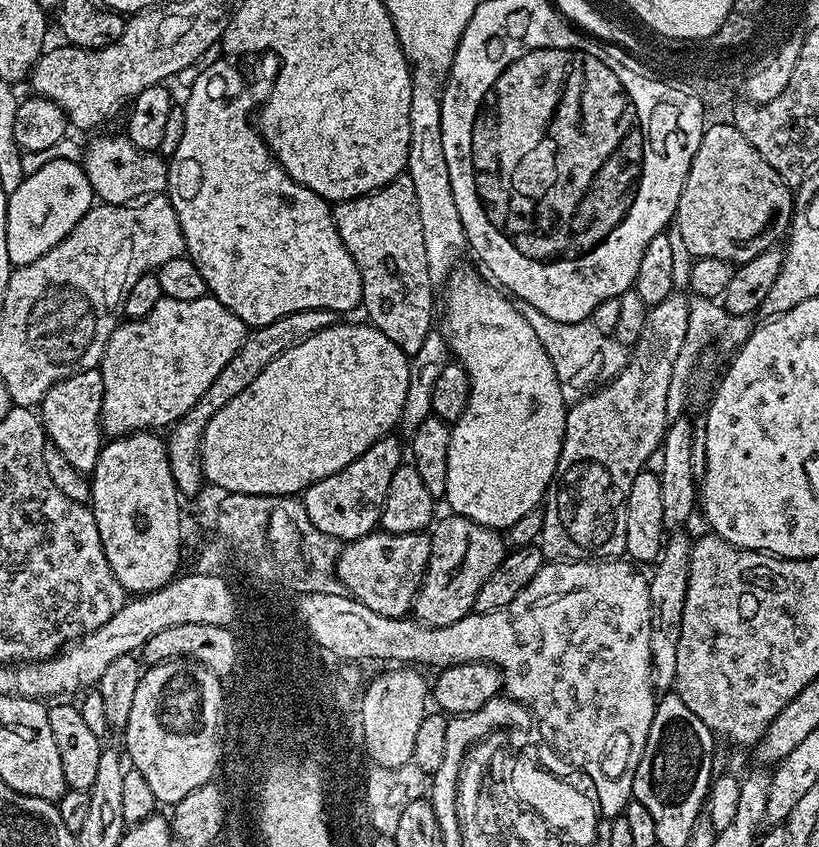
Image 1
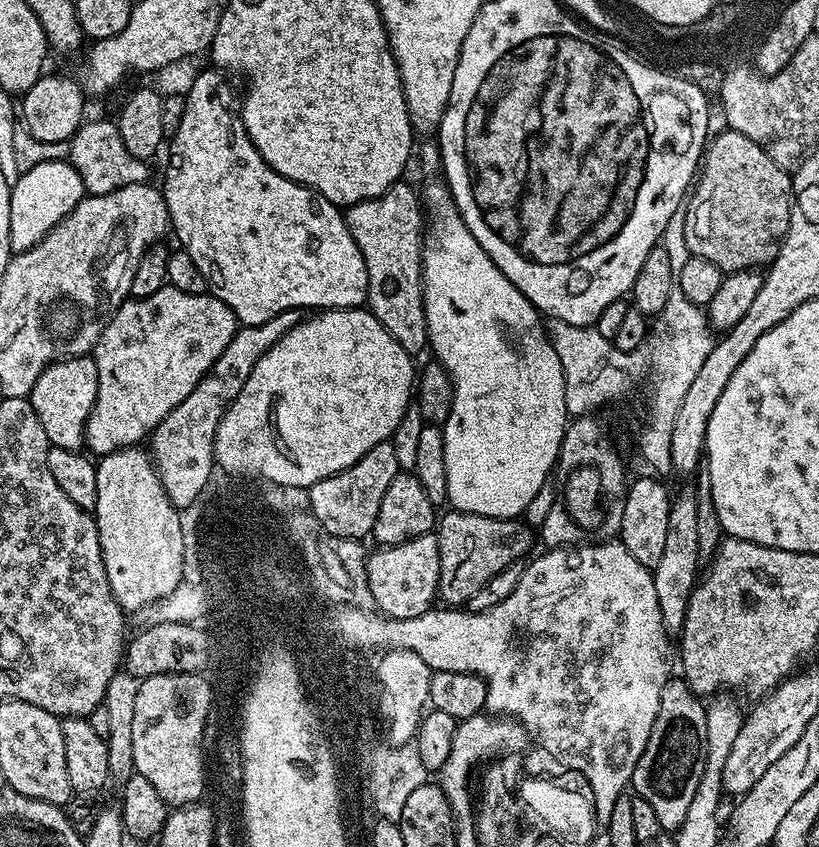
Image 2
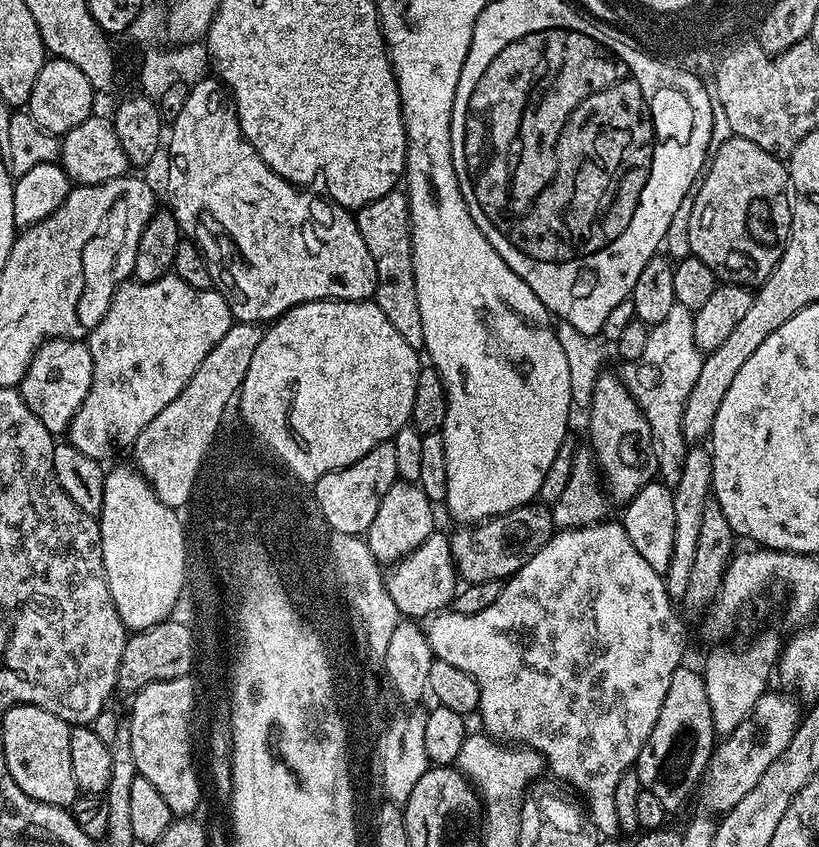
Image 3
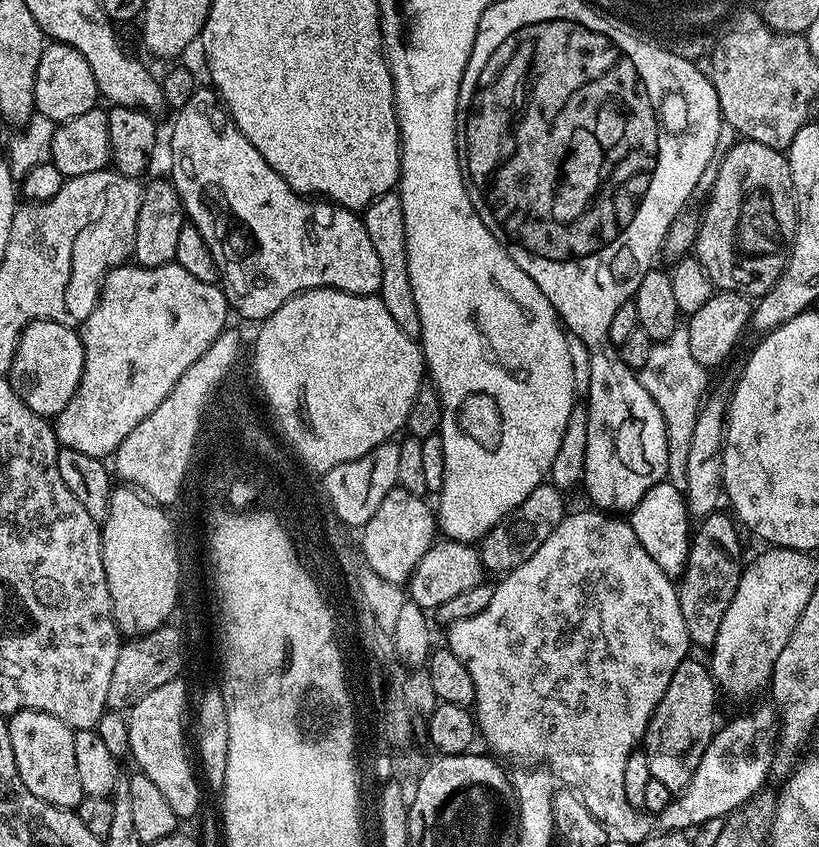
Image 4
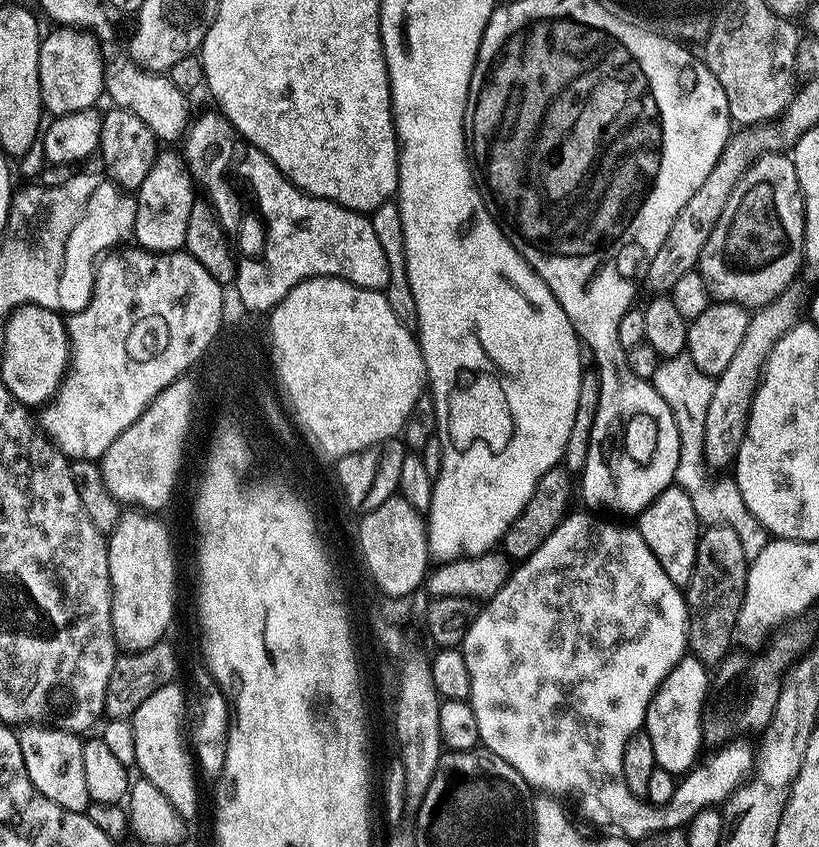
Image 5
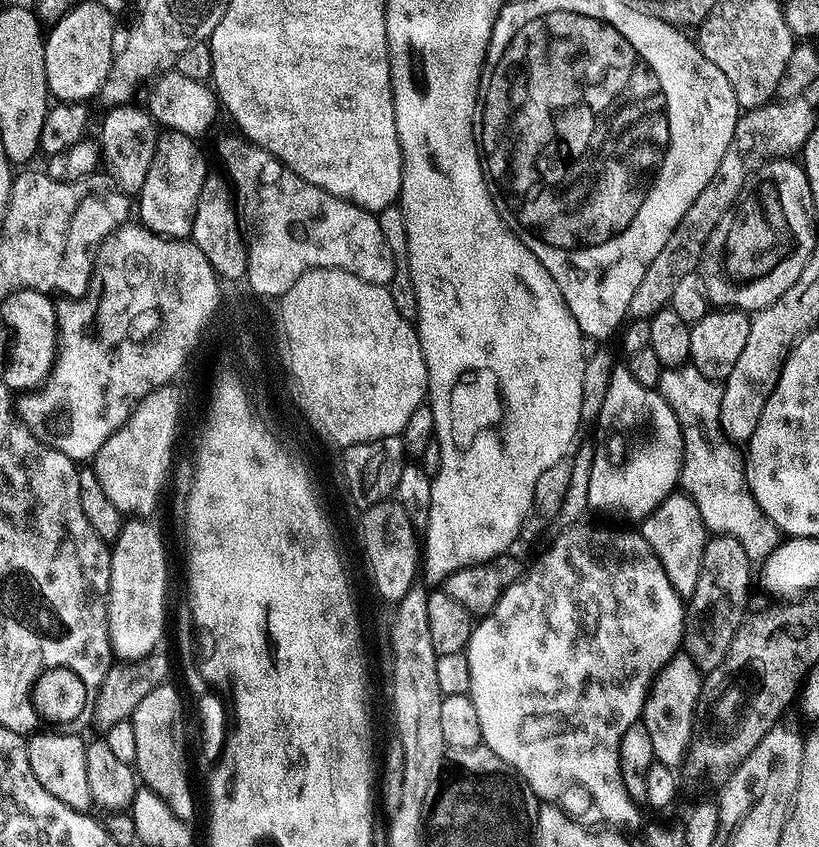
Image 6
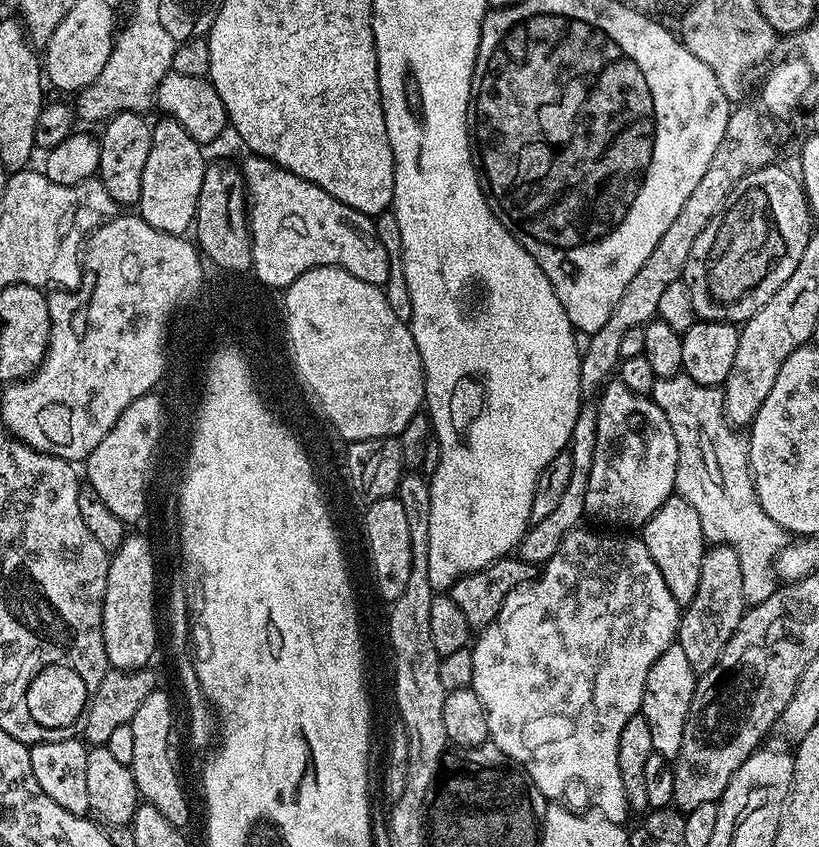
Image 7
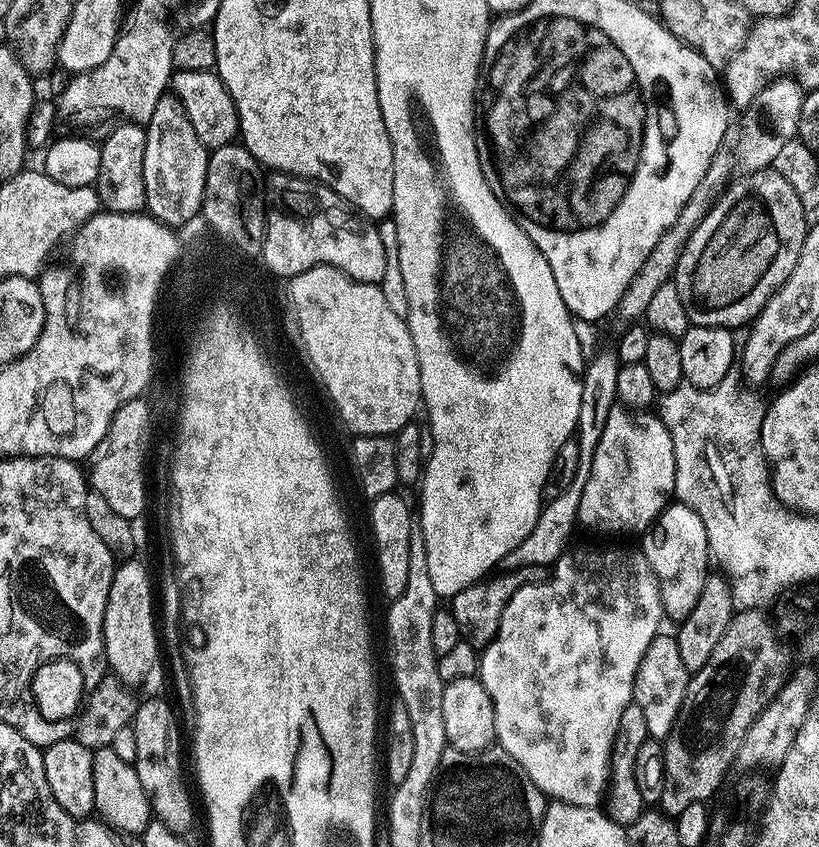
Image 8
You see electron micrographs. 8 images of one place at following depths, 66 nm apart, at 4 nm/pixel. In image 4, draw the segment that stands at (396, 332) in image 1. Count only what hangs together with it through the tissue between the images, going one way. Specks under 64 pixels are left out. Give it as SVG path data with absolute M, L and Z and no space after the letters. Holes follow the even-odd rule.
M399 191L387 192L363 209L362 219L366 234L378 252L378 262L382 264L382 286L378 293L380 301L390 312L390 318L398 324L402 334L416 338L420 334L418 306L414 302L414 290L410 290L410 274L408 273L408 255L406 254L406 222L400 201Z

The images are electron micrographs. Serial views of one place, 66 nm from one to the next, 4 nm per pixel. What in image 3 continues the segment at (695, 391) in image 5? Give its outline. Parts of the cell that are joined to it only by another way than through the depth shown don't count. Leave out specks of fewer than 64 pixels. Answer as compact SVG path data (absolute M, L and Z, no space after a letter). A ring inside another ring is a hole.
M676 303L662 322L649 327L640 360L625 363L622 368L622 383L638 402L646 422L650 422L659 479L669 486L678 482L680 468L684 465L686 441L682 434L682 412L686 410L686 398L690 398L703 361L704 356L694 338L694 313Z

